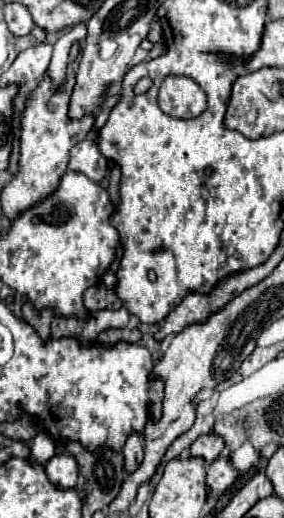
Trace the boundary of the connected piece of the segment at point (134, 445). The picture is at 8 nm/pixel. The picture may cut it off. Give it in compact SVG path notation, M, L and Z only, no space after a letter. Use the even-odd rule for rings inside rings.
M132 432L124 444L124 462L126 462L126 470L136 470L136 466L140 466L142 458L144 458L144 450L142 450L142 438Z

